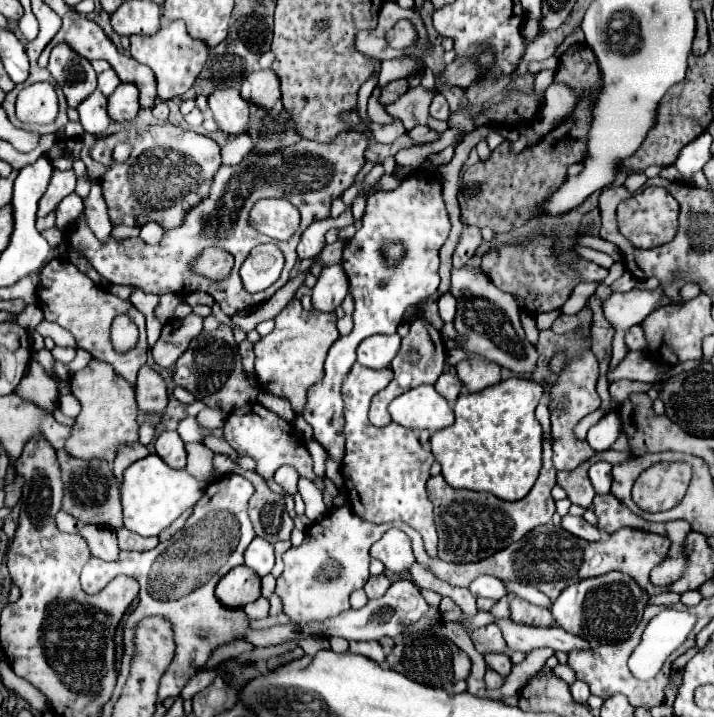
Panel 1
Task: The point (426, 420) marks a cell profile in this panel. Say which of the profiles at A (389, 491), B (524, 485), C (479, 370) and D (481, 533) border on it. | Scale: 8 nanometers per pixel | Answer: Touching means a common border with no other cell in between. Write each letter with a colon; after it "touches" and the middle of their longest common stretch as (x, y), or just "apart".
A: touches (404, 427)
B: touches (447, 426)
C: apart
D: apart

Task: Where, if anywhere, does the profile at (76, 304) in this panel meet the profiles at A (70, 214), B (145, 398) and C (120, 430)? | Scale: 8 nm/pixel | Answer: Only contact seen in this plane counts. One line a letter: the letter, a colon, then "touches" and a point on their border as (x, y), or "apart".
A: apart
B: touches (137, 373)
C: touches (114, 369)

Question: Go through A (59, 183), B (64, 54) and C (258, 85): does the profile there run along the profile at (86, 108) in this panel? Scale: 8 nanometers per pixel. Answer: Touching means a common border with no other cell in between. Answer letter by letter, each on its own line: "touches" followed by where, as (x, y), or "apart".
A: apart
B: touches (86, 98)
C: apart

